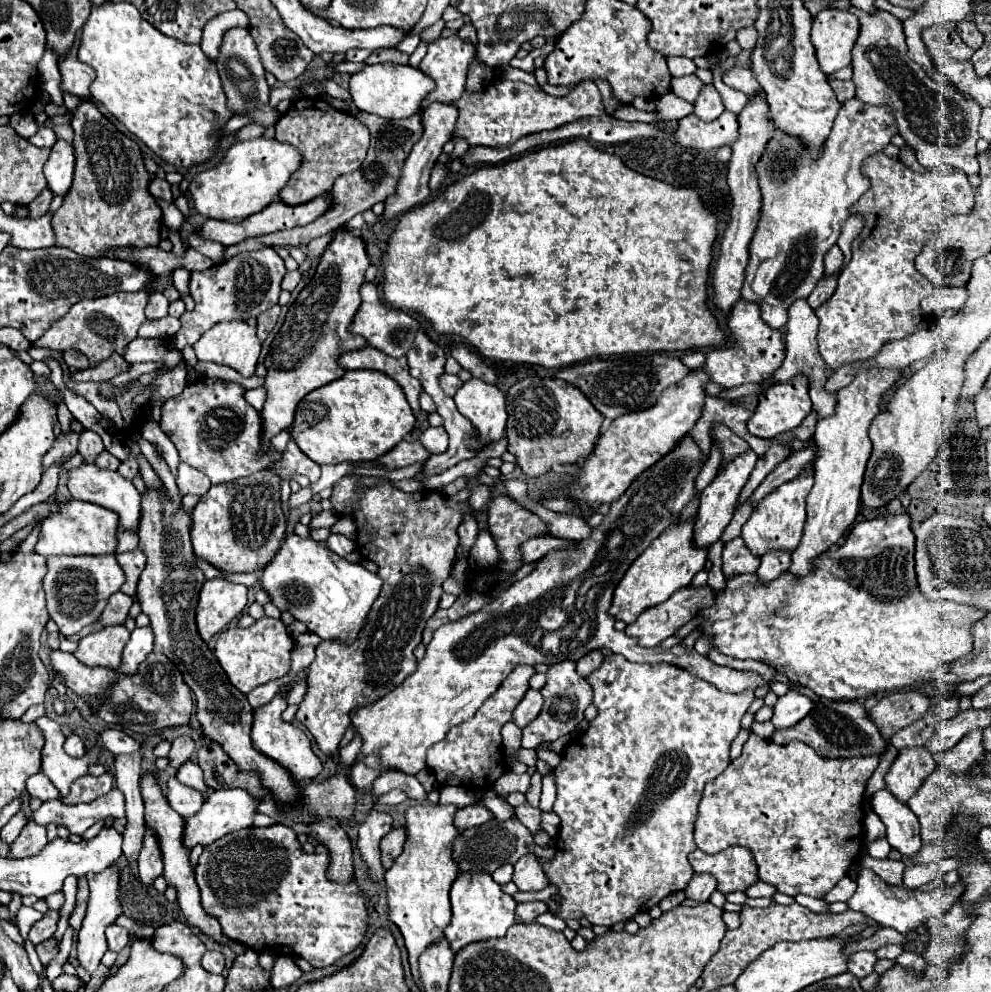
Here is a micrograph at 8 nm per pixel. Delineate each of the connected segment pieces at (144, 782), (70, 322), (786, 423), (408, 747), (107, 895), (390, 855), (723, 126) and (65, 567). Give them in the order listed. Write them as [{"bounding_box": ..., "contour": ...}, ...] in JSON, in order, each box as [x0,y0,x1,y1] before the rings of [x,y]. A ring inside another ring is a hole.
[{"bounding_box":[139,772,233,946],"contour":[[[145,772],[139,780],[139,788],[141,788],[141,796],[143,796],[143,802],[145,802],[145,824],[147,828],[155,834],[157,842],[159,842],[159,848],[161,848],[161,856],[163,856],[163,864],[165,864],[165,870],[163,870],[163,878],[167,880],[167,886],[173,886],[177,890],[177,904],[181,908],[181,912],[185,914],[187,922],[197,928],[201,934],[205,934],[207,938],[211,938],[215,944],[219,946],[227,946],[229,942],[233,942],[231,938],[227,938],[219,926],[219,920],[215,920],[215,916],[207,914],[201,906],[201,896],[199,896],[199,886],[195,882],[195,868],[191,866],[189,862],[189,854],[191,850],[183,844],[183,830],[185,830],[185,820],[169,806],[161,786],[159,786],[159,780],[153,772]]]},{"bounding_box":[33,292,149,366],"contour":[[[127,292],[127,294],[111,294],[111,296],[103,296],[103,298],[95,298],[95,300],[83,300],[77,302],[75,306],[71,306],[71,310],[67,312],[67,316],[63,316],[59,322],[55,322],[39,340],[33,342],[33,346],[37,348],[49,348],[49,350],[79,350],[83,352],[91,366],[109,358],[111,352],[119,352],[123,354],[123,348],[137,338],[137,330],[139,326],[147,320],[143,314],[143,308],[147,304],[149,292]]]},{"bounding_box":[747,374,813,438],"contour":[[[799,374],[799,378],[791,378],[791,382],[787,384],[775,384],[759,396],[759,406],[751,416],[751,420],[747,422],[747,430],[759,438],[773,438],[781,432],[797,428],[811,412],[811,406],[813,404],[809,398],[809,378],[805,374]]]},{"bounding_box":[351,434,769,792],"contour":[[[691,434],[665,454],[659,462],[637,476],[625,494],[611,502],[611,512],[603,522],[591,530],[587,540],[573,542],[569,548],[549,550],[537,566],[505,590],[491,590],[491,602],[479,612],[459,618],[435,630],[433,640],[427,644],[425,656],[419,660],[417,670],[407,676],[395,690],[375,700],[373,704],[359,706],[351,712],[353,726],[363,738],[361,754],[351,768],[351,782],[369,792],[379,770],[363,764],[363,756],[379,752],[383,766],[415,774],[427,766],[425,752],[431,744],[445,738],[449,728],[471,718],[477,708],[499,688],[515,666],[551,664],[555,660],[579,660],[589,650],[609,648],[625,656],[629,662],[671,662],[713,684],[723,692],[743,692],[769,686],[769,682],[751,670],[735,670],[717,666],[695,650],[675,646],[671,650],[639,648],[635,638],[615,630],[615,618],[609,616],[613,590],[625,576],[633,560],[667,528],[681,510],[697,496],[695,478],[705,466],[705,456]],[[547,632],[561,632],[563,646],[559,656],[551,658],[543,652],[543,638]]]},{"bounding_box":[77,866,123,974],"contour":[[[111,866],[99,874],[87,874],[87,880],[89,880],[89,888],[91,888],[91,898],[89,898],[89,906],[87,906],[87,916],[77,934],[77,962],[87,974],[93,974],[97,970],[103,954],[107,952],[105,928],[115,922],[115,918],[123,912],[123,906],[119,900],[119,868]]]},{"bounding_box":[381,828,405,868],"contour":[[[393,828],[389,834],[383,836],[383,840],[381,840],[381,860],[383,860],[383,866],[391,868],[393,860],[403,850],[403,842],[405,842],[405,828]]]},{"bounding_box":[671,110,739,150],"contour":[[[725,110],[713,122],[701,122],[693,114],[679,120],[679,126],[671,132],[671,138],[679,146],[695,150],[713,150],[721,146],[731,146],[739,138],[737,114]]]},{"bounding_box":[43,554,125,636],"contour":[[[115,554],[103,556],[55,556],[47,558],[47,574],[43,578],[43,590],[47,598],[47,610],[51,620],[65,636],[77,634],[87,624],[95,622],[105,608],[109,596],[125,582],[123,570],[115,560]]]}]

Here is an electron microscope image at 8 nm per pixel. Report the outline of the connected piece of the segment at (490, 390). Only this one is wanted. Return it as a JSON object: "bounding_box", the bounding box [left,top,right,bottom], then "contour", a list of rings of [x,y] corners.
{"bounding_box":[453,378,507,444],"contour":[[[471,378],[461,386],[461,390],[455,394],[453,400],[459,412],[473,422],[479,436],[487,444],[505,434],[505,422],[507,422],[505,392],[501,392],[495,384]]]}

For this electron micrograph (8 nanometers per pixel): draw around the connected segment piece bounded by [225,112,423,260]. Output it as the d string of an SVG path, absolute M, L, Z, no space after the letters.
M357 112L355 118L359 122L363 122L363 126L369 128L371 132L371 146L367 152L367 158L363 160L363 166L359 172L351 172L351 174L343 174L335 180L335 186L331 190L331 198L335 198L335 202L331 204L331 210L327 210L327 214L321 214L315 222L305 224L305 226L297 226L291 230L281 230L281 232L273 232L267 236L257 236L257 238L247 238L245 242L237 244L237 246L229 246L227 248L227 260L233 258L235 254L243 252L243 250L261 250L265 246L307 246L313 238L317 236L325 236L337 228L341 228L347 220L351 220L355 214L369 210L373 204L377 202L385 202L391 194L395 194L395 186L399 184L399 174L403 168L403 162L407 158L407 154L411 152L411 148L419 142L421 134L423 134L423 122L419 114L413 114L411 118L403 118L403 122L387 122L385 118L373 116L373 114L363 114Z

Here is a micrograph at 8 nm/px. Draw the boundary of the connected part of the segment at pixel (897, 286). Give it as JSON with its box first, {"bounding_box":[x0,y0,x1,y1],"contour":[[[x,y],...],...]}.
{"bounding_box":[815,154,973,370],"contour":[[[875,154],[865,162],[863,174],[867,174],[871,180],[871,188],[853,206],[853,212],[861,212],[865,216],[865,228],[853,240],[853,258],[839,274],[835,294],[815,310],[819,318],[819,352],[831,370],[837,370],[847,362],[871,358],[885,342],[905,338],[927,326],[927,318],[919,302],[933,290],[933,286],[917,272],[915,258],[925,246],[927,238],[939,230],[943,214],[967,214],[973,206],[973,186],[969,184],[967,174],[949,166],[933,168],[929,174],[917,174],[899,160],[893,160],[885,154]]]}

